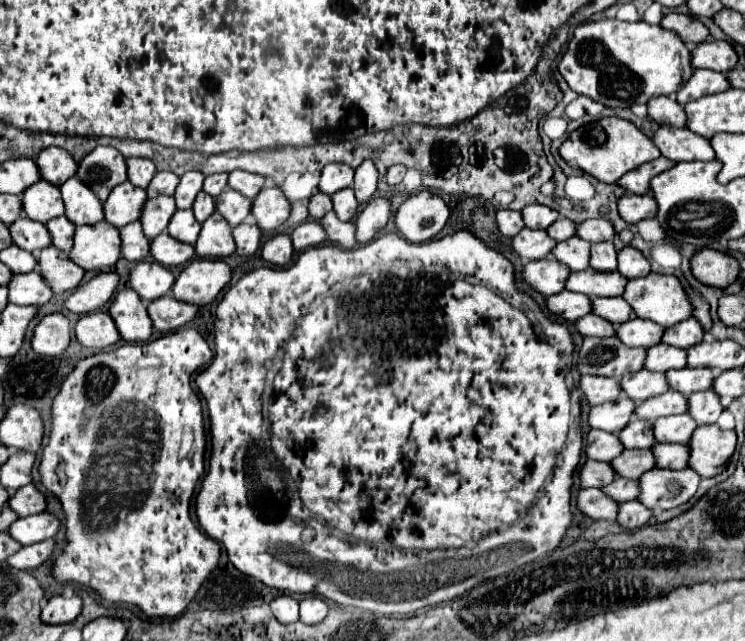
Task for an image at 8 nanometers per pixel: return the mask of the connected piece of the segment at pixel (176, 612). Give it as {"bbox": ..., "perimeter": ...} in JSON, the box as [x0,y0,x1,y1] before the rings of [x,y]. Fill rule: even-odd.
{"bbox":[38,328,220,620],"perimeter":[[[180,328],[176,332],[164,334],[158,340],[152,340],[146,344],[122,344],[114,350],[102,350],[98,354],[92,354],[92,356],[80,360],[74,366],[74,370],[66,376],[64,384],[60,386],[60,392],[56,394],[56,400],[52,402],[52,430],[48,436],[48,444],[44,446],[44,452],[42,452],[42,462],[38,466],[42,486],[60,500],[60,504],[64,508],[64,516],[66,516],[66,546],[64,546],[62,554],[58,554],[56,562],[50,566],[50,574],[54,576],[56,582],[60,582],[60,584],[76,582],[84,588],[92,588],[102,600],[106,600],[110,604],[120,604],[120,602],[134,604],[150,620],[156,620],[156,618],[174,620],[186,610],[186,606],[192,602],[192,598],[200,590],[202,582],[218,566],[220,544],[214,542],[212,538],[208,538],[206,534],[202,534],[190,518],[190,498],[196,490],[194,486],[198,484],[200,476],[204,474],[204,450],[206,450],[202,406],[200,406],[200,398],[196,396],[196,392],[190,386],[190,378],[198,368],[202,368],[210,360],[212,360],[212,352],[210,352],[206,340],[200,336],[200,332],[194,328]],[[102,374],[114,376],[110,380],[110,384],[106,384],[106,380],[102,380]]]}

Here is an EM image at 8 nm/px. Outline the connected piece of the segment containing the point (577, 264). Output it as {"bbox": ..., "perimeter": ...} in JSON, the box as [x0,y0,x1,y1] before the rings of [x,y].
{"bbox":[550,236,590,270],"perimeter":[[[572,236],[564,242],[558,242],[554,250],[550,252],[560,264],[566,264],[570,270],[584,270],[588,268],[590,260],[590,244],[580,240],[578,236]]]}

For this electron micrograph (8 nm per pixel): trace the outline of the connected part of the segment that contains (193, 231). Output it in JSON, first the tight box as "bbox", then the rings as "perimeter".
{"bbox":[168,210,200,244],"perimeter":[[[176,210],[168,224],[168,234],[178,242],[194,244],[200,234],[200,224],[194,218],[192,210]]]}

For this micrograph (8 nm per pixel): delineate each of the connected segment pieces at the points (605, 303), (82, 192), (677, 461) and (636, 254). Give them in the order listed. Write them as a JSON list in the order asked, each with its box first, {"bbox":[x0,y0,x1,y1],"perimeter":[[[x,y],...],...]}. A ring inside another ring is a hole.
[{"bbox":[592,296,632,326],"perimeter":[[[616,296],[616,298],[594,298],[592,300],[592,314],[620,326],[622,322],[626,322],[630,318],[632,308],[620,296]]]},{"bbox":[60,176,104,226],"perimeter":[[[76,176],[68,178],[64,182],[64,186],[60,186],[60,194],[62,194],[62,200],[64,200],[66,218],[72,224],[76,224],[76,226],[78,224],[96,224],[96,222],[104,220],[102,202]]]},{"bbox":[652,444,688,468],"perimeter":[[[654,444],[652,454],[656,456],[656,468],[686,468],[688,462],[688,446],[686,444]]]},{"bbox":[618,246,650,278],"perimeter":[[[626,246],[618,252],[618,268],[624,278],[640,278],[650,274],[650,262],[644,258],[644,254],[632,246]]]}]

